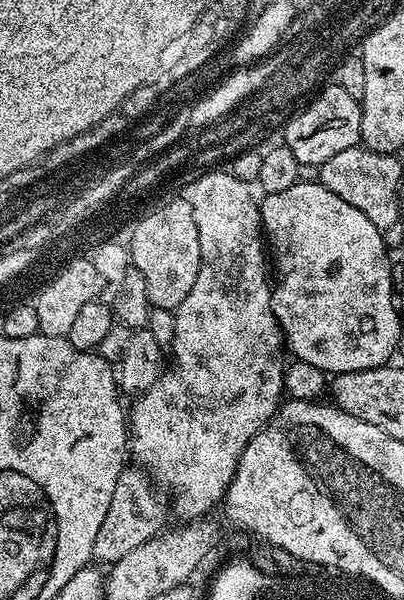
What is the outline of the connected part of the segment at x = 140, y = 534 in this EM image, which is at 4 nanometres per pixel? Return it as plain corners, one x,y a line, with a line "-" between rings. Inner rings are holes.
125,467
120,472
110,511
106,511
106,519
102,519
102,527
98,527
98,539
94,539
92,555
97,562
105,561
105,566
111,567
115,561
122,559
122,555
134,551
134,547
142,547
142,543
157,536
165,528
164,505
159,495
157,486
143,469

